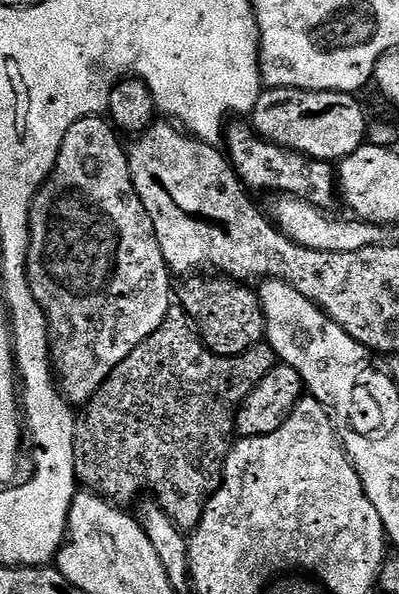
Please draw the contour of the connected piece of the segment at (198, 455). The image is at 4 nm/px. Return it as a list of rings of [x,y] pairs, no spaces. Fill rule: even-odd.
[[[170,304],[161,326],[147,339],[143,339],[143,343],[139,343],[139,347],[135,347],[135,351],[131,351],[131,355],[127,355],[127,359],[123,359],[123,363],[119,363],[119,367],[115,367],[115,371],[111,371],[111,375],[103,383],[103,387],[99,387],[99,391],[95,391],[92,399],[80,410],[77,419],[77,430],[75,431],[75,471],[77,472],[78,482],[88,492],[98,493],[103,500],[109,501],[112,505],[118,507],[129,507],[129,504],[140,493],[154,493],[157,496],[154,497],[156,504],[160,505],[161,510],[181,530],[192,531],[196,529],[197,524],[203,519],[203,511],[207,507],[207,503],[221,485],[225,469],[225,456],[229,454],[230,449],[235,444],[237,413],[241,410],[242,405],[245,404],[247,395],[251,395],[251,391],[255,391],[255,387],[261,382],[263,375],[267,375],[267,371],[271,371],[278,364],[276,351],[267,343],[251,347],[246,353],[238,357],[220,357],[215,355],[201,341],[201,335],[197,332],[196,325],[193,324],[193,321],[187,315],[187,311],[182,309],[180,304]]]

